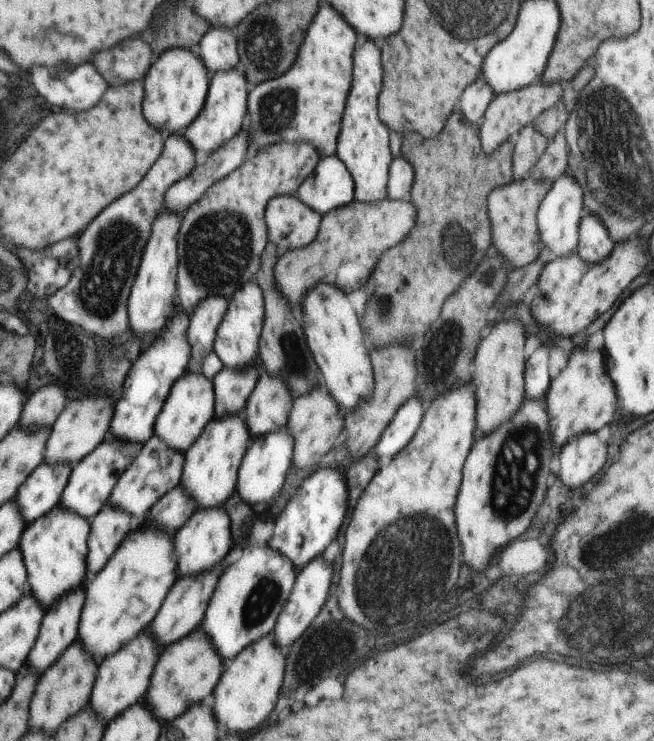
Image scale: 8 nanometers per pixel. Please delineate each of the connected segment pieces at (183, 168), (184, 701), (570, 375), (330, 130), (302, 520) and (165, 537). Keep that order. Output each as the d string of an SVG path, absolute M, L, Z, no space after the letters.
M182 134L165 135L165 144L158 160L137 185L107 208L91 226L79 236L79 254L83 254L79 268L69 284L50 296L45 303L64 321L77 324L84 331L105 340L113 340L129 332L127 298L130 300L138 276L139 264L150 241L151 229L157 214L165 209L166 190L179 178L185 178L194 168L194 147Z
M198 628L183 637L183 642L171 644L163 650L163 662L155 666L148 690L149 696L145 698L149 708L155 710L161 724L173 722L191 705L198 704L206 696L211 696L217 682L220 681L226 662L222 661L222 656L215 650L211 638L205 636L207 634Z
M577 344L571 350L566 366L550 380L545 399L551 418L552 432L549 434L554 436L555 448L558 450L570 438L577 437L578 434L596 432L609 424L618 408L618 392L607 374L603 354L599 350L585 350L584 344Z
M323 2L313 22L308 24L307 34L304 34L297 60L287 72L251 87L249 94L251 110L247 109L248 121L245 123L249 134L249 146L253 146L251 150L265 149L265 146L274 146L279 142L307 142L319 152L320 160L322 156L335 155L341 115L351 82L353 46L355 46L354 28L333 6L329 6L329 2Z
M318 468L304 478L275 518L273 534L266 545L286 555L301 570L309 560L319 556L343 524L347 508L347 486L343 472L335 468Z
M147 523L147 530L131 532L127 542L123 542L119 554L107 564L107 570L99 574L95 580L86 583L87 606L83 610L83 622L79 628L79 638L87 650L91 650L93 658L105 660L107 656L115 654L123 644L135 640L141 632L145 632L165 598L167 590L171 588L175 576L178 576L178 558L175 555L175 544L173 535L165 530L149 530L151 524Z

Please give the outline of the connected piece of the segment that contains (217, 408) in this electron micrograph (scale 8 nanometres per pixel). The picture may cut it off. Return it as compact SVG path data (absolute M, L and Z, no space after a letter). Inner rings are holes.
M255 358L254 366L251 368L223 366L213 376L214 418L227 418L241 413L261 370L261 360Z

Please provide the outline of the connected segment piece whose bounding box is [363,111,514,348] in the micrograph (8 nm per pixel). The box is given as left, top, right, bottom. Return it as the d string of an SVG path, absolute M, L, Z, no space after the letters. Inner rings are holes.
M462 111L451 114L451 118L447 118L445 128L433 138L405 134L401 140L400 156L403 156L413 168L409 200L411 203L415 202L416 208L419 206L419 222L415 222L415 230L410 230L401 242L379 257L379 266L375 266L375 284L370 288L371 292L367 294L369 298L366 298L367 302L363 308L363 328L367 330L372 348L391 344L411 344L437 320L447 298L455 294L455 290L459 290L459 286L470 277L479 260L494 250L486 198L493 188L505 186L513 179L511 169L514 141L502 142L493 153L483 154L479 128L467 122Z

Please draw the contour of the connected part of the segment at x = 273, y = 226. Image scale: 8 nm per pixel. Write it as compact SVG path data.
M283 195L274 197L266 205L265 212L267 243L273 242L283 253L295 248L307 246L318 234L319 225L322 222L322 215L311 210L296 195Z

